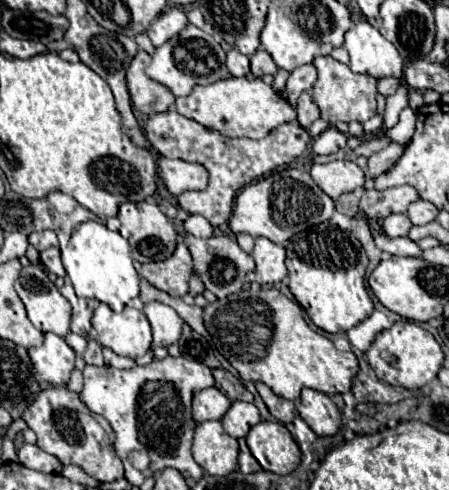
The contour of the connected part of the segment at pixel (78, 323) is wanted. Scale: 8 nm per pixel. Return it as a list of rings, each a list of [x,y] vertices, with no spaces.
[[[70,280],[64,282],[64,286],[60,288],[60,294],[72,304],[72,332],[80,334],[80,336],[88,336],[88,332],[92,328],[90,318],[92,318],[96,302],[88,300],[88,298],[78,298],[74,294],[74,288],[72,288]]]

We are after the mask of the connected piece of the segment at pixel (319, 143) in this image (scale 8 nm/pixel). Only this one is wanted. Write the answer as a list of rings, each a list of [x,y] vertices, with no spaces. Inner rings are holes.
[[[328,128],[326,132],[322,132],[314,144],[312,144],[312,150],[314,154],[318,156],[328,156],[328,154],[336,154],[338,150],[342,150],[346,146],[346,136],[336,130],[336,128]]]

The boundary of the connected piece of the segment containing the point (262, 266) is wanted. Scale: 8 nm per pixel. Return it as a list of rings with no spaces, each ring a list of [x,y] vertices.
[[[256,238],[256,246],[252,252],[255,261],[255,269],[247,274],[248,282],[258,284],[276,284],[280,282],[286,272],[286,252],[284,246],[270,242],[268,238]]]

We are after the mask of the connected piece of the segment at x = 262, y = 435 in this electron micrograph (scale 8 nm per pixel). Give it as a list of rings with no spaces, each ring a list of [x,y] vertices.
[[[260,422],[248,436],[246,444],[260,466],[274,474],[290,474],[298,468],[302,452],[288,428],[280,422]]]

